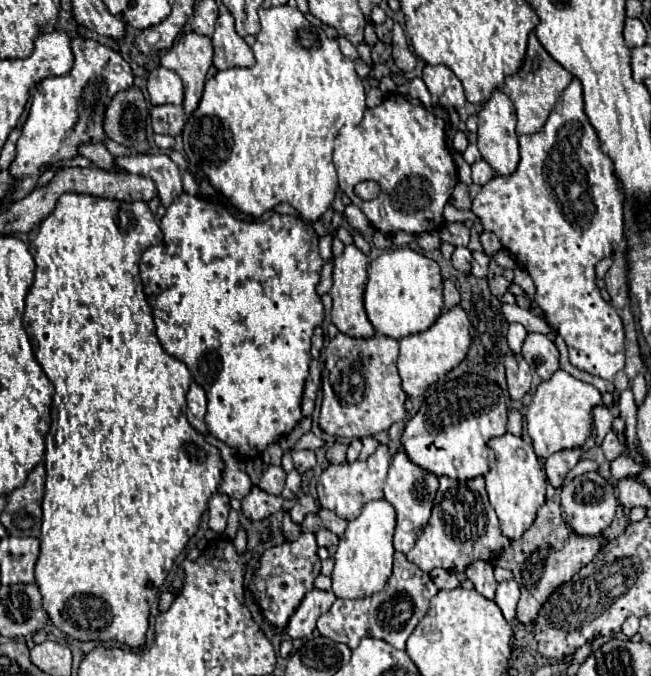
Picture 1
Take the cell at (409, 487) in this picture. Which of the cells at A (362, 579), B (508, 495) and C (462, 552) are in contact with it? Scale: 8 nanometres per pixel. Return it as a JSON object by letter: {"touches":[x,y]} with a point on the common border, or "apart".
{"A":{"touches":[395,519]},"B":"apart","C":{"touches":[428,519]}}

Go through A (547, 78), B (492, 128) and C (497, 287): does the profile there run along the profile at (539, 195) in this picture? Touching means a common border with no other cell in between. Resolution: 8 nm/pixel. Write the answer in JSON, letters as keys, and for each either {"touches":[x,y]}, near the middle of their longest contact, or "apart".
{"A":{"touches":[551,112]},"B":{"touches":[518,161]},"C":"apart"}

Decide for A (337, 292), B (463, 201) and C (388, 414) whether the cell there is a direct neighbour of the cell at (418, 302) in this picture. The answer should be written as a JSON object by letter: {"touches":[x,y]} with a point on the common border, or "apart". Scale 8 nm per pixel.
{"A":{"touches":[363,300]},"B":"apart","C":{"touches":[387,335]}}

